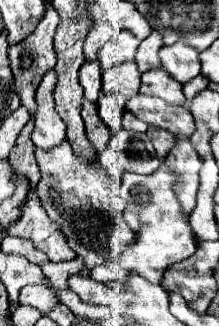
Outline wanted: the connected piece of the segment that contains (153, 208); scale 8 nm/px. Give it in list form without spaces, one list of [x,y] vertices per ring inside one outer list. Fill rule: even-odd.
[[[161,164],[153,174],[149,176],[139,176],[139,174],[123,174],[123,182],[121,182],[121,198],[127,202],[127,210],[125,210],[125,218],[131,226],[131,230],[135,232],[135,242],[129,244],[117,258],[115,262],[121,266],[123,276],[121,280],[127,276],[127,270],[135,270],[139,276],[151,280],[151,282],[159,282],[163,278],[163,272],[167,270],[167,266],[189,258],[191,254],[195,254],[197,250],[197,238],[193,234],[193,228],[189,224],[189,214],[183,212],[181,202],[175,194],[175,174]]]

